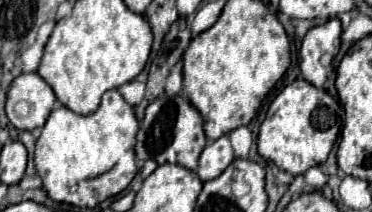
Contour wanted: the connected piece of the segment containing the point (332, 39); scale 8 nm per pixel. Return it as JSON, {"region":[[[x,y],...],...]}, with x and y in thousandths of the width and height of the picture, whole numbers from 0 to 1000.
{"region":[[[887,85],[882,104],[844,123],[823,151],[806,217],[806,330],[817,377],[866,415],[892,330],[892,283],[914,236],[914,160],[919,123],[909,85]]]}

